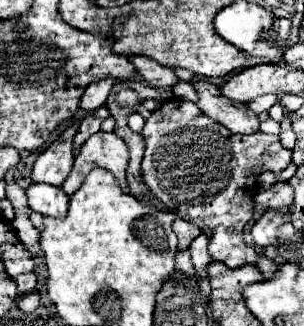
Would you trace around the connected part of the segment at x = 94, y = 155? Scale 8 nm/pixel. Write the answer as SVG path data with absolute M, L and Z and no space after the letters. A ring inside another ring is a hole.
M103 131L95 133L93 137L89 137L85 141L79 155L75 157L73 171L69 173L69 177L65 179L61 189L71 197L75 191L79 191L87 173L95 167L103 167L103 169L111 171L119 179L123 191L129 191L127 179L125 179L127 145L115 133L103 133Z

